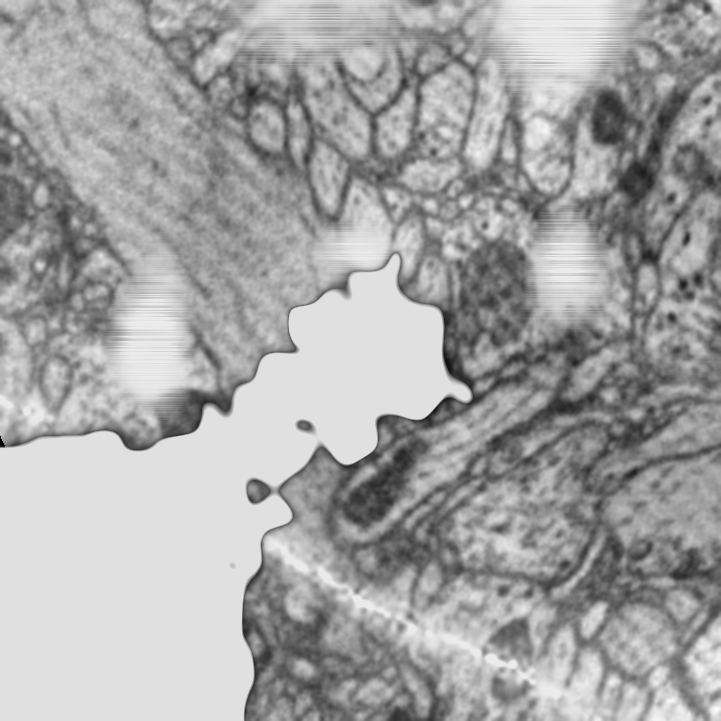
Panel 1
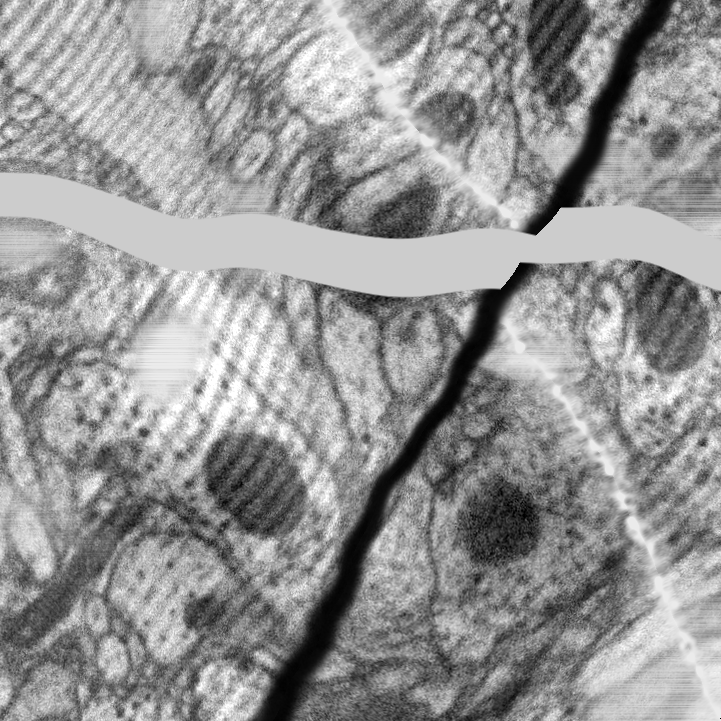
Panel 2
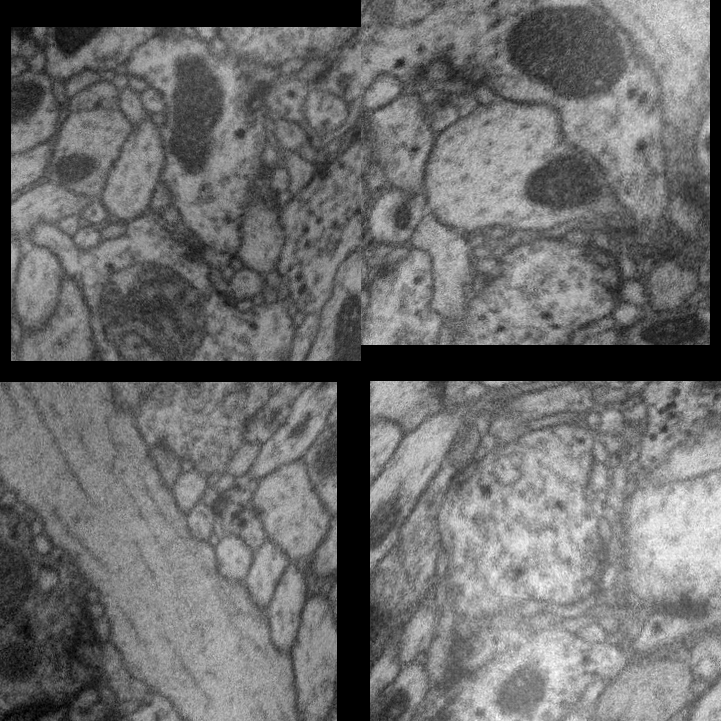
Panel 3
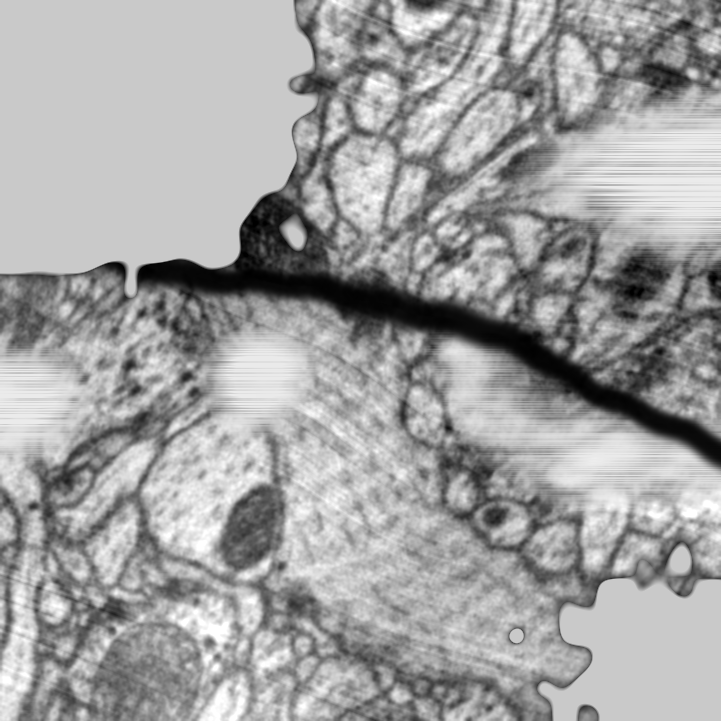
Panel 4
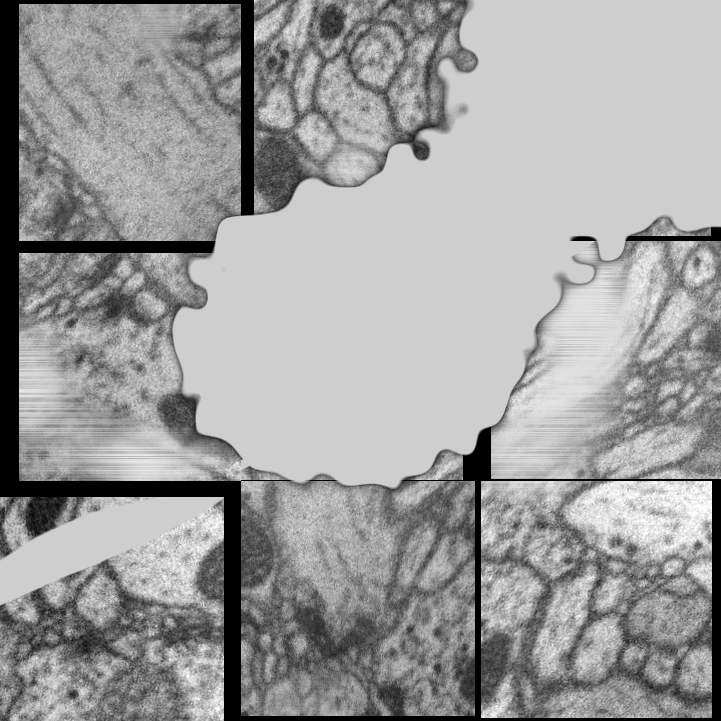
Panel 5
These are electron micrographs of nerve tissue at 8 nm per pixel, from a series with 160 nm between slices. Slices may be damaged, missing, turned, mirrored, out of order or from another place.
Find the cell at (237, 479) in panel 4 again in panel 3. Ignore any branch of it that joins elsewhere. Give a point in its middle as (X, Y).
(495, 169)

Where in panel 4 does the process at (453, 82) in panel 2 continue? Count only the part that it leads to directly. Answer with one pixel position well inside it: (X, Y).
(489, 121)

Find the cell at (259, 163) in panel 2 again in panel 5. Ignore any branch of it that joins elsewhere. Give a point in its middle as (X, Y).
(275, 113)

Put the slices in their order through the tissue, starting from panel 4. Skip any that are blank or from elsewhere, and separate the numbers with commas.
4, 5, 1, 3, 2

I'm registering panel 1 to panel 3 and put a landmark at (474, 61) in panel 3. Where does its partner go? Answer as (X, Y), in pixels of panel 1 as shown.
(135, 427)

